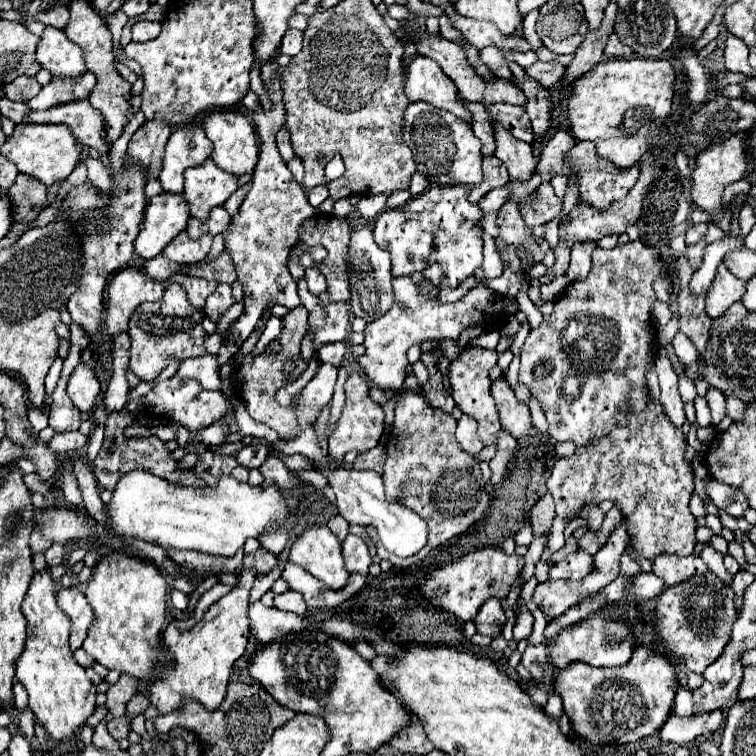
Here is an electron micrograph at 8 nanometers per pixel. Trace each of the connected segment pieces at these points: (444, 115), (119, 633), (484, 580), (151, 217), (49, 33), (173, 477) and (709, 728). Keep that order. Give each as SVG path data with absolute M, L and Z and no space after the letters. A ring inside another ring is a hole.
M424 101L410 103L406 113L404 113L404 131L402 131L404 143L410 147L414 161L416 161L416 171L422 173L428 181L430 187L438 185L476 185L470 191L470 203L478 203L488 191L506 185L508 171L496 157L484 157L482 165L482 153L480 153L480 141L472 133L470 125L456 115L448 111L440 111ZM484 171L484 181L482 179Z
M110 553L96 563L84 595L94 611L94 621L82 649L108 669L118 669L138 679L150 677L152 669L164 661L160 633L166 621L168 581L162 569L128 553Z
M484 547L480 551L468 553L456 561L436 567L428 575L428 579L420 583L420 595L432 605L440 607L442 611L456 615L460 621L474 621L476 613L480 611L486 599L490 597L504 599L508 595L522 567L524 567L524 557L506 555L500 547Z
M160 193L150 199L144 215L144 223L140 225L140 235L136 241L136 251L142 259L152 259L162 253L162 249L180 233L186 229L186 223L190 219L188 203L182 199L182 195L172 195L172 193Z
M46 27L36 51L38 61L44 69L48 69L54 77L76 79L78 75L86 73L84 57L80 47L66 39L62 29Z
M100 405L96 411L94 411L94 419L96 423L104 423L106 425L106 437L104 437L104 445L98 453L98 457L94 459L94 475L96 475L96 481L100 483L102 489L114 489L116 487L116 481L120 479L122 473L128 473L132 469L146 469L158 477L164 477L164 479L170 479L170 483L176 483L176 485L190 485L190 487L204 487L204 481L202 479L196 479L196 475L192 471L176 471L176 461L172 461L170 457L170 451L166 449L166 445L150 435L150 437L140 437L140 439L126 439L122 435L124 427L134 423L134 417L130 413L112 413L108 415L104 405Z
M710 711L704 715L692 715L692 717L676 717L670 715L666 725L660 729L662 741L676 743L676 745L688 745L698 737L710 737L720 725L722 725L722 711Z

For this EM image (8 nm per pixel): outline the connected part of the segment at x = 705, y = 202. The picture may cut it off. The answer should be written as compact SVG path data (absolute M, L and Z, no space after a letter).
M740 131L732 135L730 139L722 143L712 143L702 149L698 155L698 167L694 171L694 187L692 187L692 201L696 209L708 211L712 215L712 223L716 223L726 235L730 235L730 219L732 209L724 207L722 193L730 183L737 182L744 177L748 167L748 155L746 155L746 131Z

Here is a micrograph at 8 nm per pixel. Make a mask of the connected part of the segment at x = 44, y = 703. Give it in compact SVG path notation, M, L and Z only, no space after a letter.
M48 571L32 577L30 589L22 603L22 613L28 619L28 637L22 657L16 661L16 677L28 691L30 709L46 733L56 741L74 739L74 731L82 727L96 709L96 687L86 677L84 667L74 661L68 647L70 619L56 605L54 581Z

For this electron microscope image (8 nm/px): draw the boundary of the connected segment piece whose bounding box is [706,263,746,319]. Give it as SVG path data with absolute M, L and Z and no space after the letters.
M724 263L718 265L718 273L716 279L712 281L708 295L706 295L706 313L716 319L720 315L724 315L724 311L742 299L746 291L746 285L740 283L740 279L736 279L728 267Z

